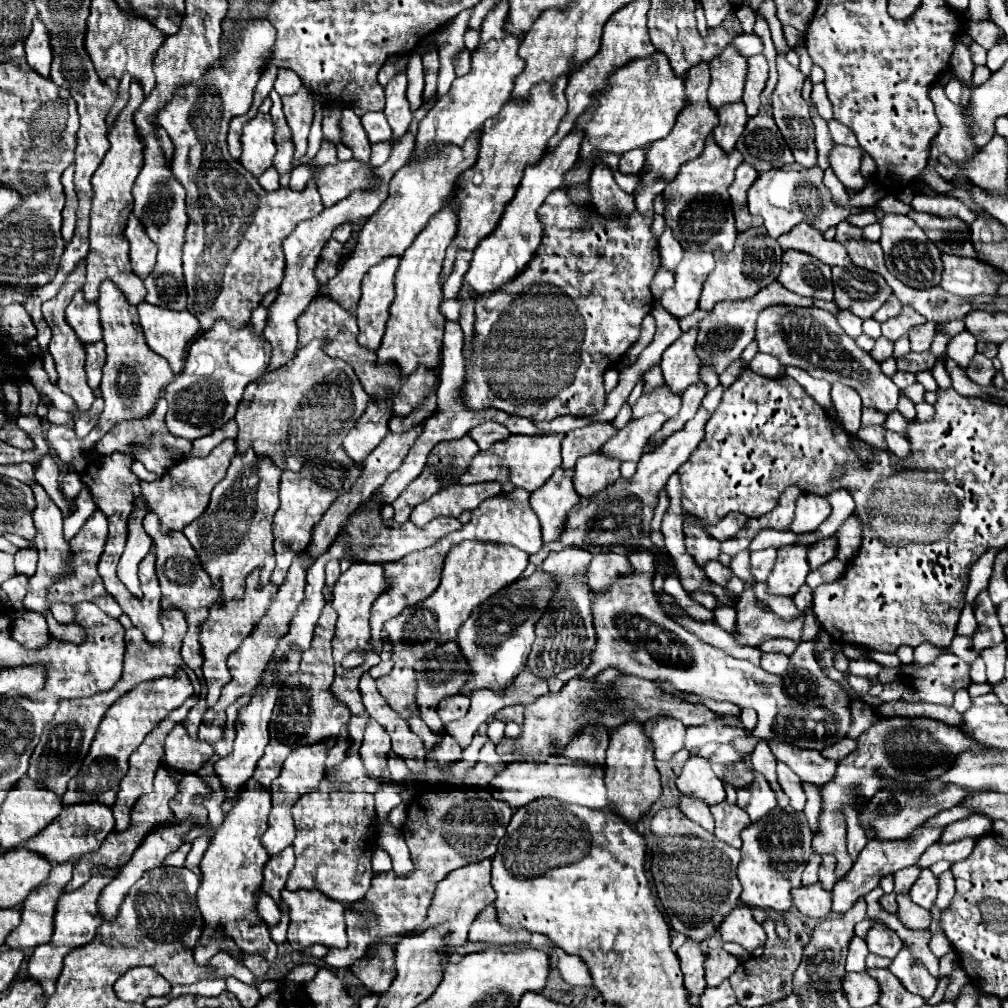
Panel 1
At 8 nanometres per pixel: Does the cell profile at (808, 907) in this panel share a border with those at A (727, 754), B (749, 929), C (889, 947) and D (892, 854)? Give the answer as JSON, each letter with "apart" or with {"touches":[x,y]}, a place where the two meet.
{"A":"apart","B":"apart","C":"apart","D":{"touches":[831,902]}}

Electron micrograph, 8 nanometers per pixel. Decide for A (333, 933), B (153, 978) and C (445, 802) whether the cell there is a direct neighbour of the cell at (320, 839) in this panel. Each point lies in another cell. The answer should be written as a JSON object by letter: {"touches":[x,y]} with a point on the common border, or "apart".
{"A":{"touches":[319,891]},"B":"apart","C":{"touches":[369,887]}}

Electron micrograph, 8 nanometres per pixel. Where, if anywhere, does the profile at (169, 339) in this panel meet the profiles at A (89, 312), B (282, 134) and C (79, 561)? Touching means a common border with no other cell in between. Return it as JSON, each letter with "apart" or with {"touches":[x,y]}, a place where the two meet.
{"A":"apart","B":"apart","C":"apart"}

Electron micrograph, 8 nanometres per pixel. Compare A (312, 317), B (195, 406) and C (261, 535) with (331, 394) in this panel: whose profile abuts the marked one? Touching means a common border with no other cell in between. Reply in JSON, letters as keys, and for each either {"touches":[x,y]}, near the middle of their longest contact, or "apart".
{"A":{"touches":[343,361]},"B":{"touches":[243,393]},"C":{"touches":[262,454]}}

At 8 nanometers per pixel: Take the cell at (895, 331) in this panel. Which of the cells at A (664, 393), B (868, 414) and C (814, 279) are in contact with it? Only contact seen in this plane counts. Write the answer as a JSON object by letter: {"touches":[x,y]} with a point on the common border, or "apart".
{"A":"apart","B":"apart","C":"apart"}

